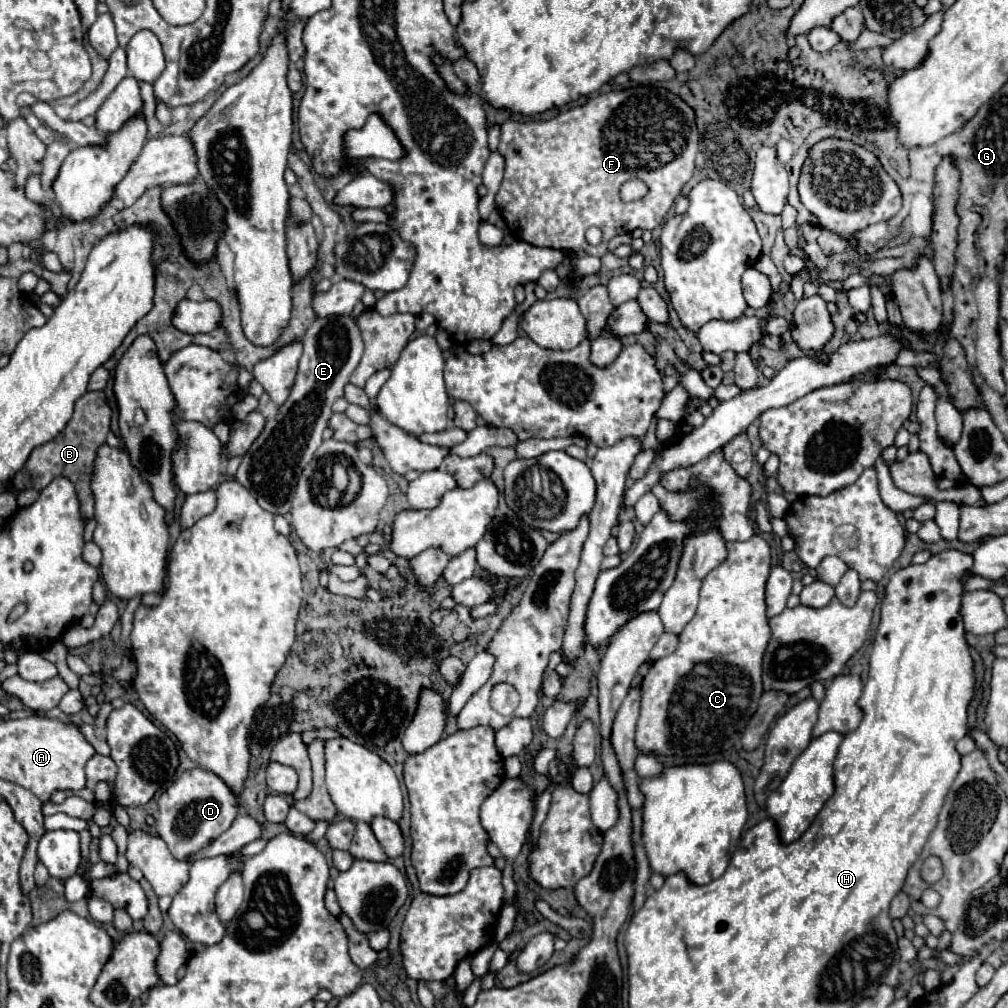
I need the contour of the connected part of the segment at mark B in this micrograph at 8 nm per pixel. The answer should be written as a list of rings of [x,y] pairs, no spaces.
[[[103,391],[85,393],[75,403],[75,413],[73,413],[73,419],[67,423],[67,427],[53,441],[33,449],[23,469],[15,475],[13,487],[17,489],[17,493],[25,489],[43,491],[53,479],[69,477],[69,481],[75,485],[75,491],[77,491],[77,499],[81,505],[81,517],[83,521],[91,521],[93,519],[93,495],[89,489],[89,479],[91,479],[95,451],[99,445],[105,443],[107,433],[109,433],[109,423],[111,423],[111,407],[109,407],[107,395]]]

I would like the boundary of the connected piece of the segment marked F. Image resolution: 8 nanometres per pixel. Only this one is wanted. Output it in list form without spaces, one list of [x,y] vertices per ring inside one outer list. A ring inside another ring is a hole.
[[[651,85],[607,91],[587,99],[585,105],[559,111],[553,119],[509,119],[501,125],[499,153],[505,157],[505,177],[495,205],[511,233],[521,241],[537,247],[571,249],[575,255],[589,253],[603,257],[613,235],[631,233],[633,229],[655,229],[661,223],[695,171],[697,149],[699,131],[695,125],[695,111],[679,95]],[[635,177],[647,183],[649,193],[639,201],[625,203],[619,197],[619,187]],[[589,227],[599,227],[603,231],[603,241],[595,247],[585,241],[585,231]]]

